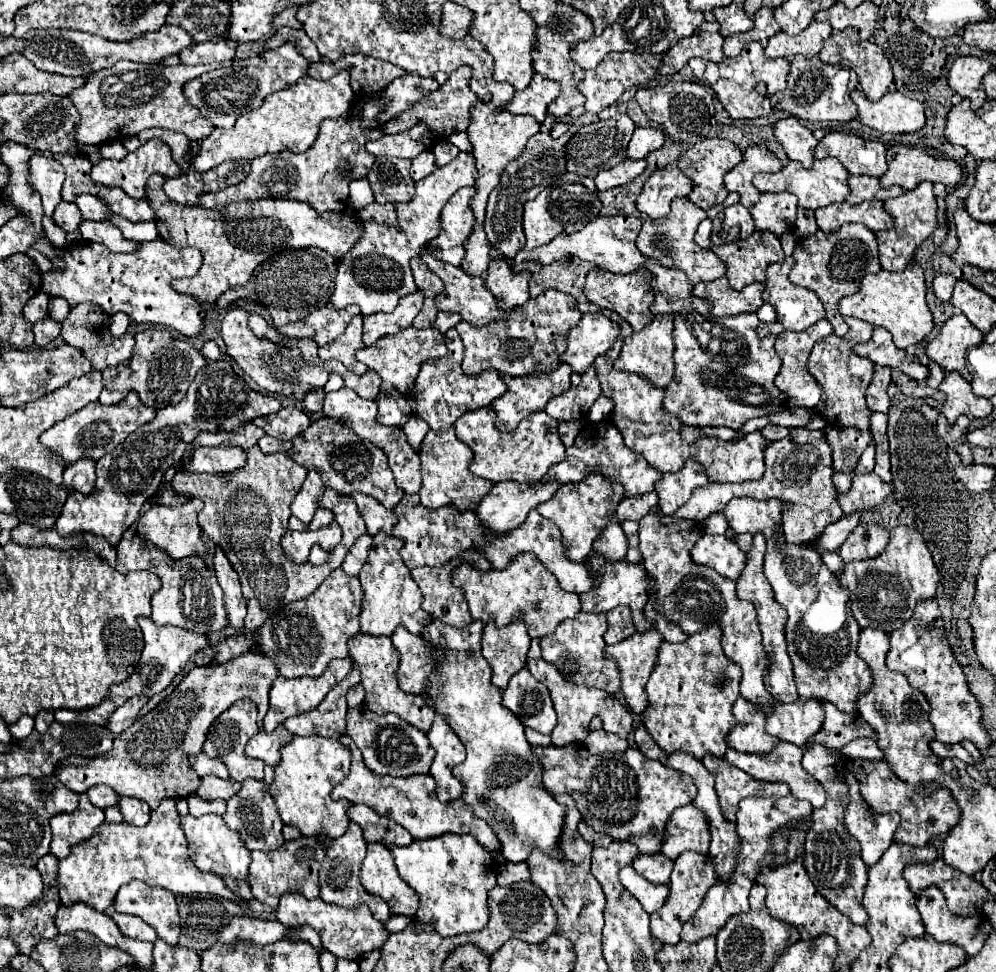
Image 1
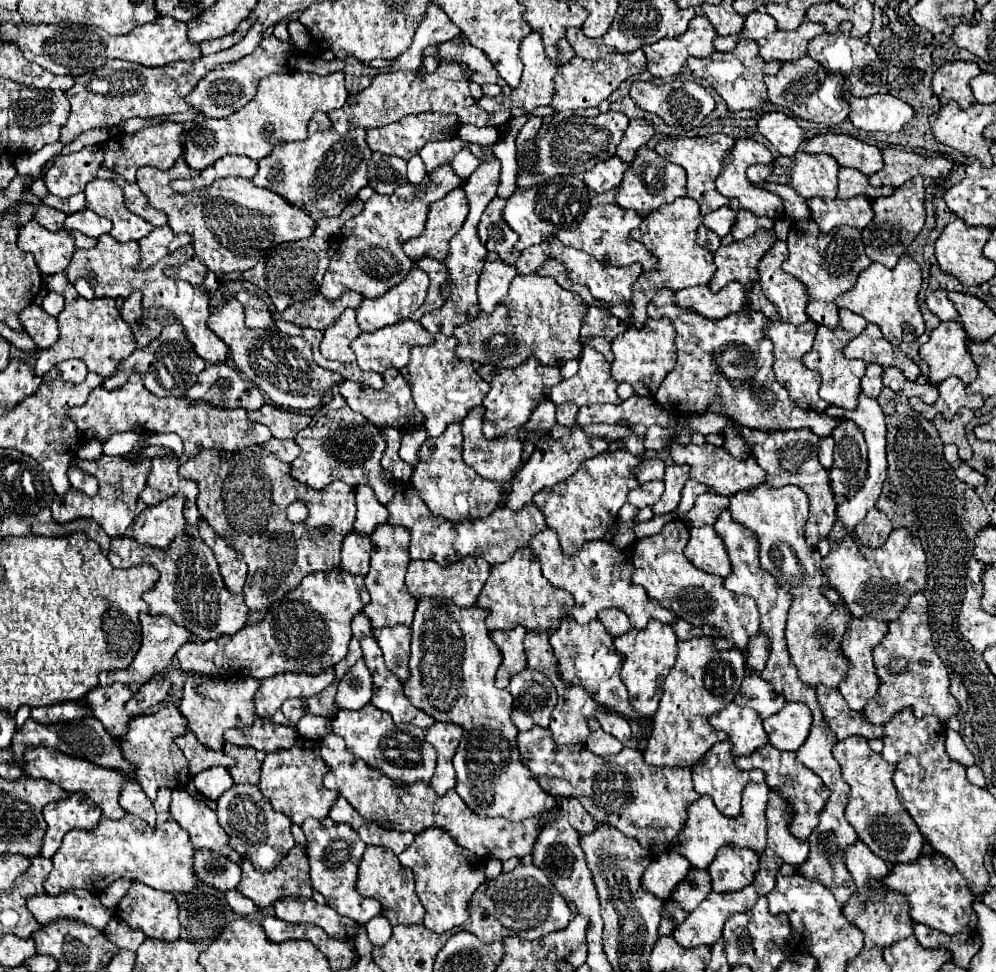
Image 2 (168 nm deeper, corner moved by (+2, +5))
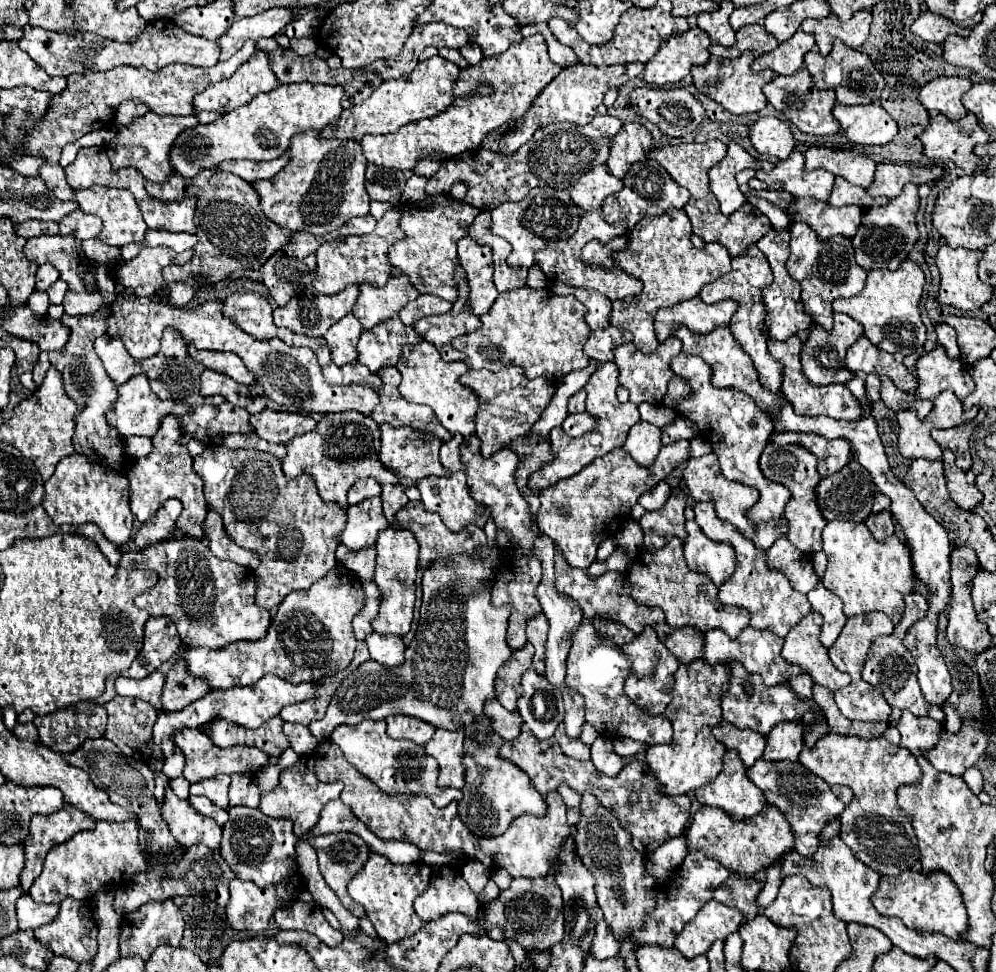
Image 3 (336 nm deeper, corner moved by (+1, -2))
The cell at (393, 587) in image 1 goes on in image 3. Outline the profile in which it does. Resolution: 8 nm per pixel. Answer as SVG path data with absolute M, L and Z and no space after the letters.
M386 528L378 534L376 542L376 586L382 592L382 602L380 602L380 612L372 620L374 632L380 634L394 634L394 636L404 636L410 630L412 624L412 612L414 612L414 580L416 580L416 570L418 570L418 542L410 530L396 530L396 528Z

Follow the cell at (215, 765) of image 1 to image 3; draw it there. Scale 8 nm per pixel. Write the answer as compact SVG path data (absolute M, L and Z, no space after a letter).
M192 728L192 730L180 730L174 734L174 744L184 752L186 756L186 766L184 766L184 778L190 782L190 784L196 784L200 780L206 780L206 778L212 778L212 776L218 776L218 774L242 774L246 770L260 770L268 764L268 756L264 752L260 752L258 748L248 748L248 746L232 746L232 748L218 748L212 744L212 740Z

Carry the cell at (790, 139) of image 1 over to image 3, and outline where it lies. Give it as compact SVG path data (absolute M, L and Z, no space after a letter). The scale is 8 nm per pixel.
M774 116L758 118L754 126L750 126L750 140L760 154L770 154L780 160L788 158L788 154L794 150L790 126Z

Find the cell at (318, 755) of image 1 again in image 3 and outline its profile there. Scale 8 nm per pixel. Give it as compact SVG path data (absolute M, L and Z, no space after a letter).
M300 756L300 760L292 766L282 770L280 774L280 782L272 792L264 792L260 798L260 810L270 816L270 818L286 818L294 822L294 834L296 836L304 836L308 834L316 822L320 820L320 812L324 808L324 804L328 804L330 800L338 798L342 792L340 782L332 782L332 784L324 784L316 778L312 766L308 764L308 760L304 756Z

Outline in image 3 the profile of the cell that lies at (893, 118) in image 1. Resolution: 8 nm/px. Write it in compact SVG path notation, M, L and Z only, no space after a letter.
M836 104L832 110L844 134L856 144L888 144L898 134L896 120L876 104L844 106Z

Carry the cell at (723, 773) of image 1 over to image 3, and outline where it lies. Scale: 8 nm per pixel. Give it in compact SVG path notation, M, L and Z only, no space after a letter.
M726 750L720 774L708 786L696 790L696 800L702 806L722 808L732 820L756 816L766 804L762 790L746 776L736 750Z

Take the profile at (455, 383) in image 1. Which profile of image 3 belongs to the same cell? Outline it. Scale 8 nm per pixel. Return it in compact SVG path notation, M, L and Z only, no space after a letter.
M422 340L418 344L404 346L402 358L398 360L396 368L402 374L400 394L404 394L404 398L408 398L408 402L430 406L434 410L434 414L438 416L438 422L450 434L460 432L466 438L468 438L468 434L474 434L474 420L476 420L480 402L476 398L476 392L460 382L460 376L468 370L468 366L464 362L444 362L440 358L440 352L436 350L436 346Z

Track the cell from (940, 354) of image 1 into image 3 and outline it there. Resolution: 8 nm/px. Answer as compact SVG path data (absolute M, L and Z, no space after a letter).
M936 346L916 362L916 376L916 398L934 400L940 392L952 390L960 400L964 400L974 390L968 366L962 360L948 358L948 354L944 354L944 346Z

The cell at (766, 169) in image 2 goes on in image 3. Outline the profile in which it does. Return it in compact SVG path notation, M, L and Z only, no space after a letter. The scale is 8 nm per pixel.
M792 152L786 160L780 160L772 172L756 172L758 180L766 184L774 184L776 180L784 184L784 190L794 198L812 196L818 200L828 200L834 186L834 176L826 170L804 170L804 156L800 152Z

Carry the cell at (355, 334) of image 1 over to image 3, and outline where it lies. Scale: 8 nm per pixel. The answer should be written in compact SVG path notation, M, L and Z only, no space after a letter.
M346 314L340 322L336 322L328 330L328 334L324 334L336 366L344 366L356 360L356 342L360 334L362 334L362 324L352 314Z

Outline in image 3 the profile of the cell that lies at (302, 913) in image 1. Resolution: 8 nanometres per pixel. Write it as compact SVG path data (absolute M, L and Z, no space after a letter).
M296 900L290 908L278 908L274 914L280 930L304 930L318 936L328 946L338 946L342 942L342 932L334 930L322 916L318 904Z

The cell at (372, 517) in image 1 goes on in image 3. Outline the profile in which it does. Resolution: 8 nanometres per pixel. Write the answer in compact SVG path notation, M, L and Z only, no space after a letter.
M368 498L356 506L348 506L348 524L340 534L340 542L352 550L362 550L376 544L376 534L388 528L382 514L380 498Z

